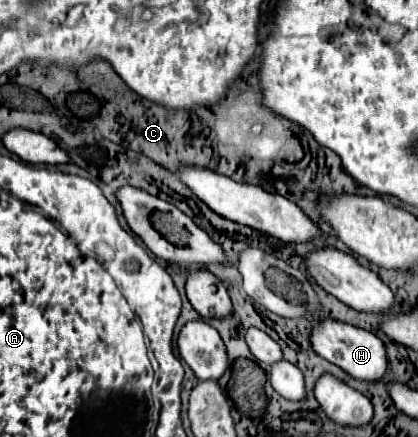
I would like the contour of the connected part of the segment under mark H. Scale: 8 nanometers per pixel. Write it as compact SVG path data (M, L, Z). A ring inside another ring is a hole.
M327 318L327 320L321 320L321 324L317 328L313 328L311 344L313 344L313 350L319 356L337 364L339 368L343 368L355 380L381 382L391 372L391 364L389 364L389 358L387 358L385 344L373 332L367 332L363 328L355 328L355 326Z

